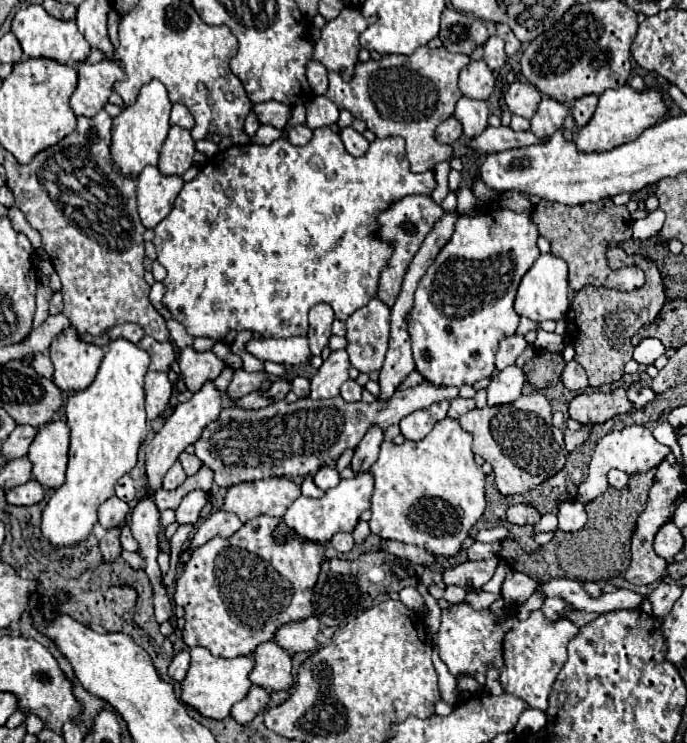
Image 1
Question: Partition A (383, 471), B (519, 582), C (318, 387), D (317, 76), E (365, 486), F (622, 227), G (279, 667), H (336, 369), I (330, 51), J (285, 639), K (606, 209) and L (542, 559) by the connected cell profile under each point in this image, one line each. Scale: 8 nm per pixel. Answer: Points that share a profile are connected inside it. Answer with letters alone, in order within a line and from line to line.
A
B
C H
D
E
F K
G
I
J
L

